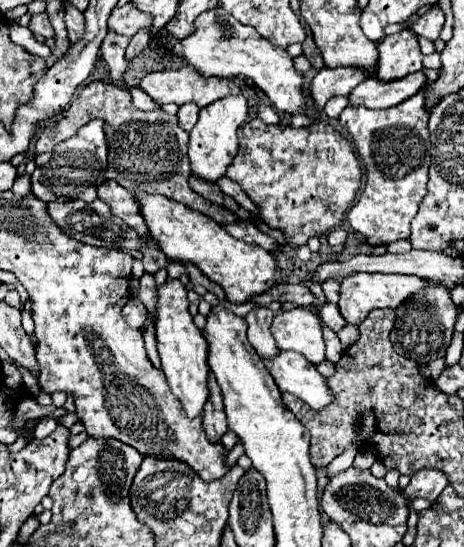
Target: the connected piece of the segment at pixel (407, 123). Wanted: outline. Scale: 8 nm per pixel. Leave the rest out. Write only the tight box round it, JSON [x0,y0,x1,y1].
[339,92,429,246]

